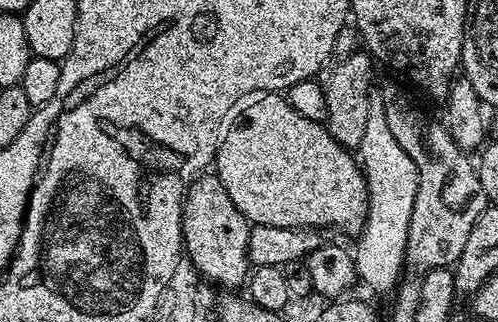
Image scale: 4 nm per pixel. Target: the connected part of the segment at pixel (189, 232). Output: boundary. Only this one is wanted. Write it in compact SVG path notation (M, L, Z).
M214 173L199 175L188 184L182 213L184 251L194 267L196 275L208 278L220 287L245 286L250 274L248 261L248 233L250 224L246 216L230 201L226 185Z

